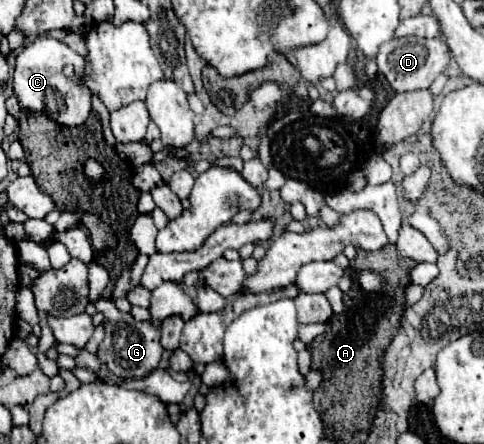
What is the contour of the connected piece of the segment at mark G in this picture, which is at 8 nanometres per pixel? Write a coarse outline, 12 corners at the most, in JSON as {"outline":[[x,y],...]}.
{"outline":[[99,299],[101,363],[123,379],[155,371],[161,331]]}

